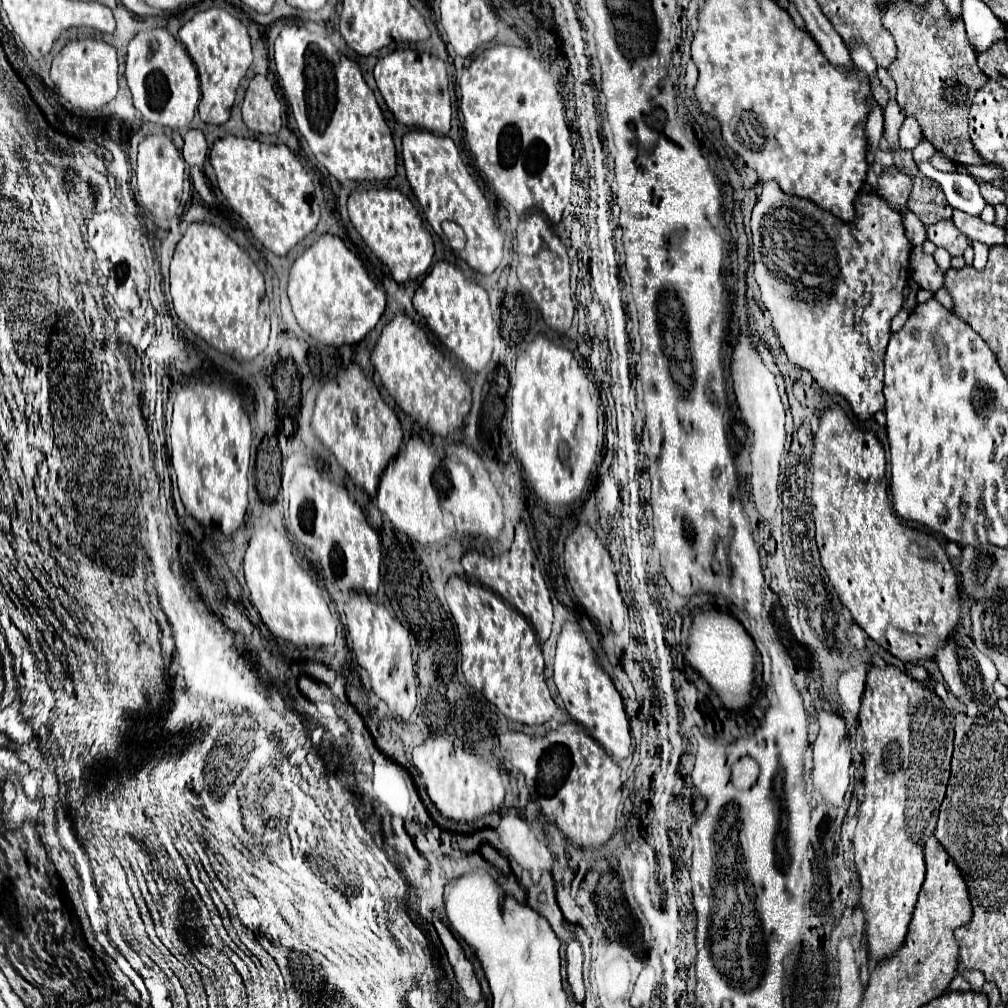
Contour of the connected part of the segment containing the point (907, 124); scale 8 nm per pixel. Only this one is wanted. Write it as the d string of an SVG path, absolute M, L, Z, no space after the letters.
M906 116L900 128L900 146L912 150L920 140L922 140L922 130L920 130L918 120L914 116Z

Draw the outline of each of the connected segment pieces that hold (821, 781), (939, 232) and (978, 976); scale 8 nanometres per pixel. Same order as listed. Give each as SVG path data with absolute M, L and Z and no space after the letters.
M818 712L818 724L820 724L820 734L814 742L814 770L812 770L812 780L816 790L824 796L826 802L840 806L844 802L844 794L848 790L850 778L848 778L848 768L852 762L850 756L850 736L848 736L848 724L846 718L838 712Z
M940 220L928 228L928 240L940 248L946 248L952 256L962 256L968 240L966 236L954 226L952 220Z
M966 970L966 972L962 972L962 976L972 984L974 990L980 990L984 984L984 974L980 970Z

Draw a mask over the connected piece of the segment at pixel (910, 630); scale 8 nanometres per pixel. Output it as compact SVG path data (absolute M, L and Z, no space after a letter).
M838 406L824 412L812 452L812 516L822 566L854 622L892 656L916 664L918 660L932 660L956 632L962 618L960 592L956 572L936 538L900 524L892 512L884 466L884 448L872 432L858 430Z

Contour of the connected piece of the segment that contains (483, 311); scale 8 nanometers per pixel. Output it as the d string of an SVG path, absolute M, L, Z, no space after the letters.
M438 262L432 266L422 286L416 290L414 308L426 318L428 326L440 336L446 348L464 362L466 368L470 368L472 372L480 372L486 368L494 346L494 318L488 294L482 286L470 282L460 268L448 262Z

